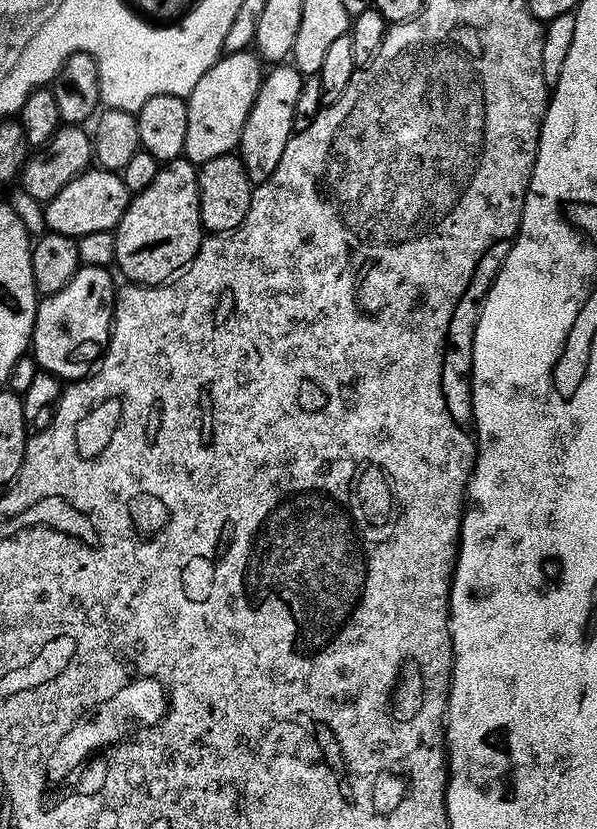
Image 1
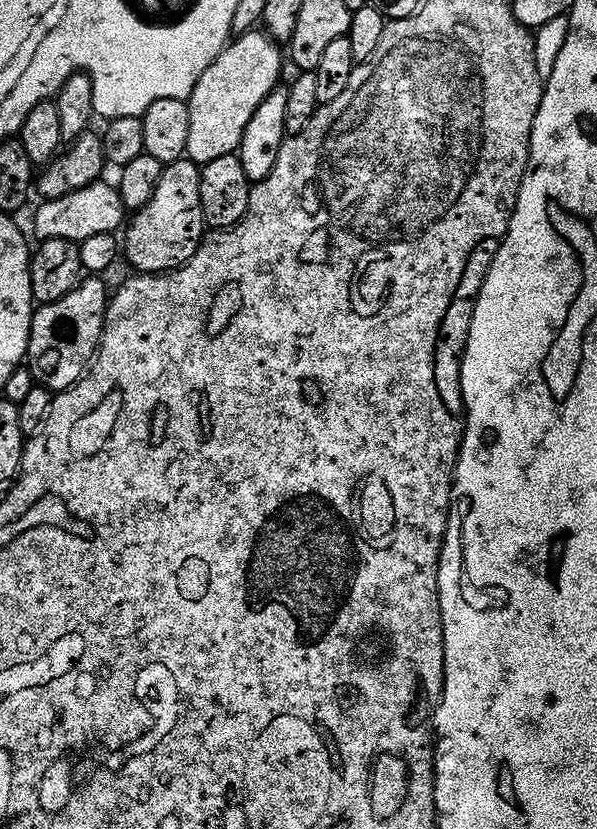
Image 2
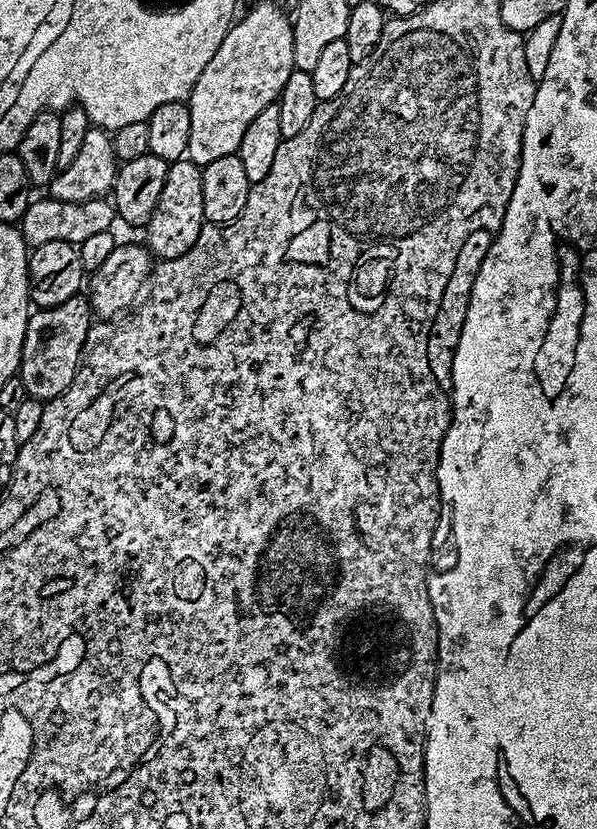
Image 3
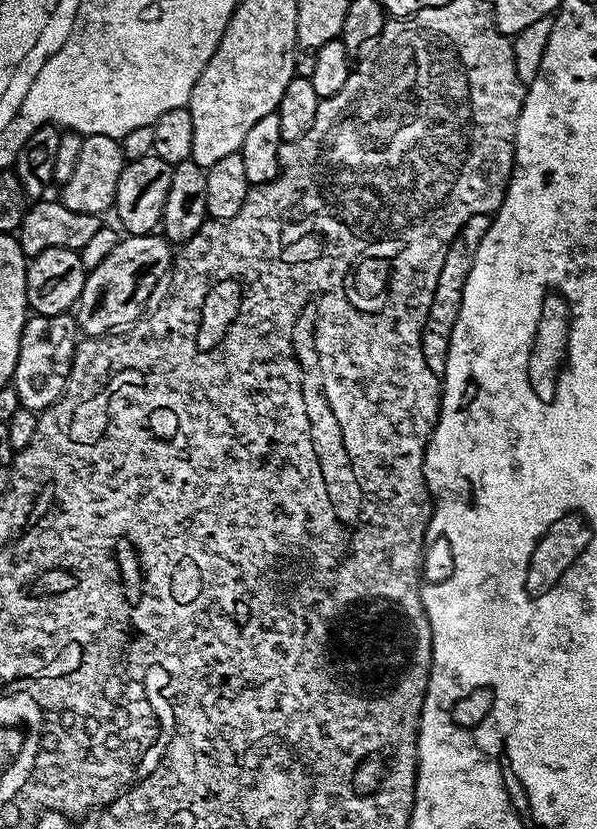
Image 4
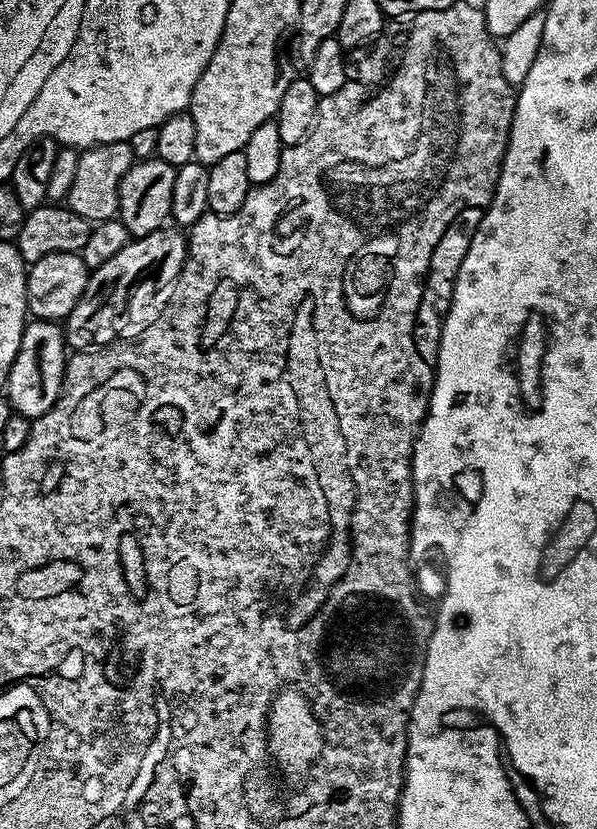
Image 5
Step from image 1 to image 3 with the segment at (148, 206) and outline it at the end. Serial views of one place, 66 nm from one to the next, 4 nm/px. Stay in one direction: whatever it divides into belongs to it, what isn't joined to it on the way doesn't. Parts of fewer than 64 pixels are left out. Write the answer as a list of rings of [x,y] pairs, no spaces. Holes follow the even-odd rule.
[[[187,158],[171,161],[166,174],[166,186],[162,186],[162,195],[158,198],[158,206],[154,206],[154,214],[146,226],[148,240],[146,247],[157,261],[173,260],[190,250],[194,242],[198,242],[198,234],[204,225],[202,210],[202,174],[201,165]]]

